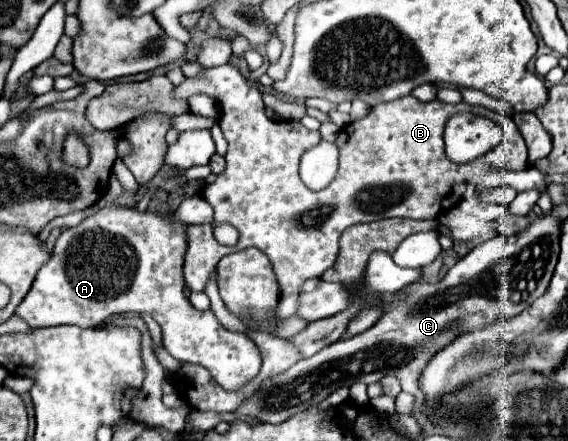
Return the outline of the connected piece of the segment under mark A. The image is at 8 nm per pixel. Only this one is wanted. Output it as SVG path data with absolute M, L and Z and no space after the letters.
M104 206L100 208L100 212L88 216L78 226L64 230L60 234L48 264L42 266L40 272L36 274L36 282L30 288L28 296L22 300L22 304L16 308L16 314L22 320L26 320L30 328L60 326L60 324L94 328L114 314L124 314L124 312L150 314L160 324L164 348L174 358L208 368L214 380L226 390L232 392L240 390L250 380L254 380L260 372L258 348L248 336L226 330L210 310L200 312L190 304L190 300L184 294L184 278L182 278L186 248L188 248L186 224L178 222L174 214Z

